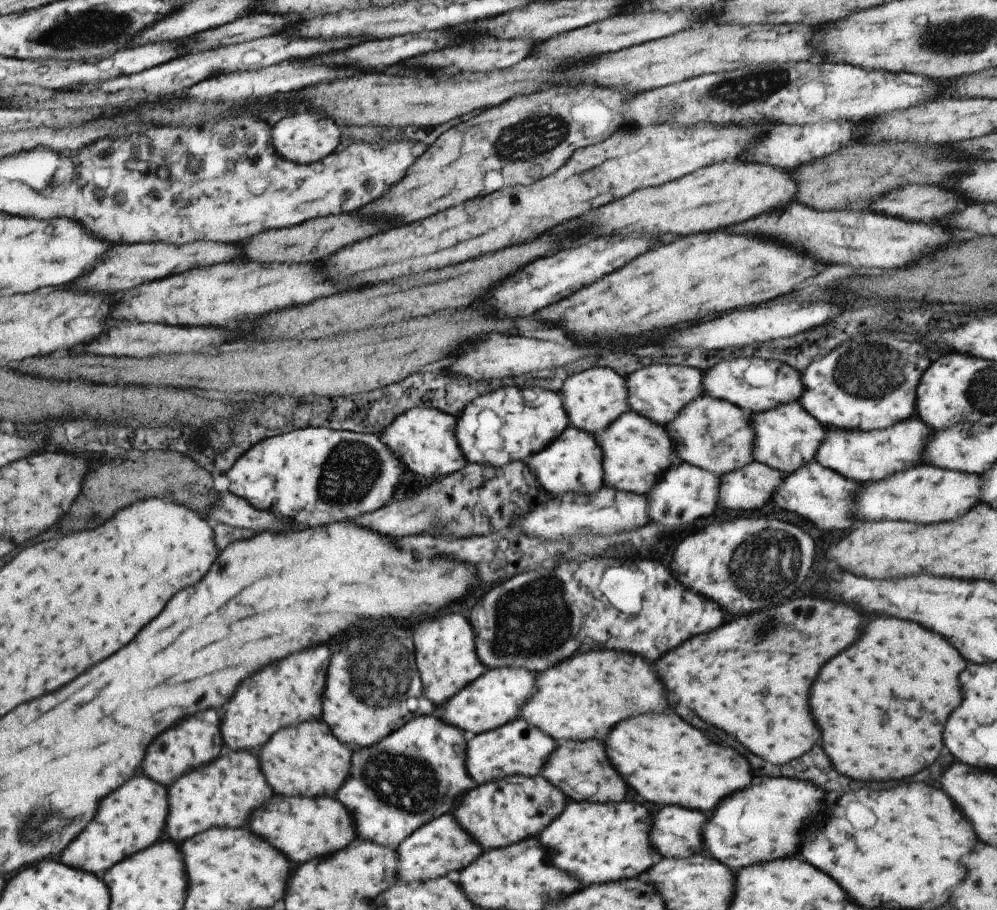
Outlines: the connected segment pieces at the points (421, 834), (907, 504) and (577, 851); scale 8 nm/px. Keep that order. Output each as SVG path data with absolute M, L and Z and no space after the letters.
M446 813L415 830L397 846L398 880L404 883L424 882L446 874L456 874L472 864L484 851L483 846L461 827L454 814Z
M916 466L912 470L894 474L882 482L874 481L856 496L858 520L910 520L918 524L934 524L964 516L972 506L980 503L981 476L935 466Z
M569 800L567 807L538 836L561 871L574 875L584 886L634 879L656 863L648 832L652 814L636 802L592 803Z

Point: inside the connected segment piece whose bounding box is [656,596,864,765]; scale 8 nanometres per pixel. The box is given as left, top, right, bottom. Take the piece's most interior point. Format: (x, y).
(751, 677)

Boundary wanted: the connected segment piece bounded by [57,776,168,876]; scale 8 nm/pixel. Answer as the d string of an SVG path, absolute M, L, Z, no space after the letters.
M134 776L122 788L118 788L116 792L112 792L108 798L102 800L102 804L97 808L96 816L93 817L92 822L87 824L87 828L68 844L57 860L70 868L101 876L109 868L128 858L128 856L151 847L162 836L162 830L166 826L168 798L164 800L164 794L166 794L166 788L164 788L163 784L158 784L158 782L154 782L154 780L146 778L146 776Z

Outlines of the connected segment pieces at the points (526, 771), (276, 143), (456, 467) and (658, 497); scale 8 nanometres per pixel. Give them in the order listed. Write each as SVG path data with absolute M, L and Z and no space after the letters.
M516 718L500 728L468 736L465 766L469 775L480 785L512 775L533 777L541 774L558 744L559 742L539 728L533 727L522 718Z
M302 110L284 116L272 126L271 137L273 147L280 156L301 165L321 161L328 154L332 154L340 144L338 126L330 118L324 118L318 111Z
M414 407L398 415L380 434L381 442L396 455L408 468L424 478L440 478L448 476L452 472L458 472L467 463L464 453L458 444L455 430L457 427L457 417L442 412L438 409L427 409L426 407Z
M677 462L654 485L648 494L649 512L652 520L664 526L692 524L698 518L710 516L719 501L721 478L713 472L684 462Z

